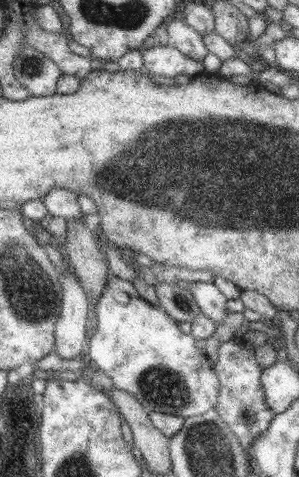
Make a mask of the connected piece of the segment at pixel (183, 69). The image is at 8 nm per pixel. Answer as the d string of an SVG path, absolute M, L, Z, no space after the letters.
M155 43L148 50L142 48L143 67L145 72L151 72L155 75L167 76L174 78L178 74L186 74L186 76L195 76L202 72L203 66L201 62L192 61L188 56L184 56L172 44L160 45Z

